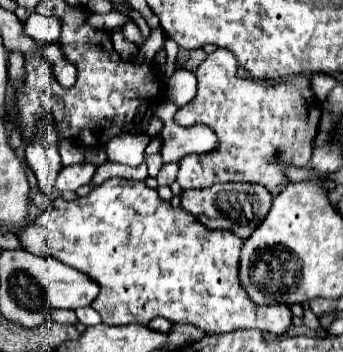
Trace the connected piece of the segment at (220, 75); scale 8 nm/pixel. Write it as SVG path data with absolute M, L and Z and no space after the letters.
M217 48L213 54L209 54L201 62L195 74L197 74L197 94L189 104L177 110L175 120L181 126L207 124L217 134L219 148L213 150L211 154L187 154L179 162L177 182L183 190L203 188L217 182L249 182L249 184L261 184L269 192L273 192L279 184L287 182L285 170L289 166L297 168L307 166L313 150L313 140L317 136L317 126L321 120L321 102L315 98L307 76L295 76L293 80L279 84L261 84L255 80L245 80L237 76L235 56L223 48Z

